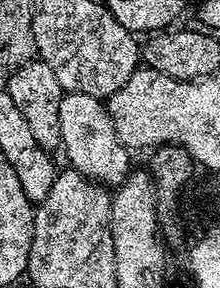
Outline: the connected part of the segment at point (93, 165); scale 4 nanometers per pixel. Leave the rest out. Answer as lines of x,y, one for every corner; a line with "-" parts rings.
67,92
60,101
60,147
69,159
71,170
82,173
87,179
103,185
108,189
115,189
123,183
130,174
128,167
129,148
118,137
114,129
113,119
105,102
84,93

